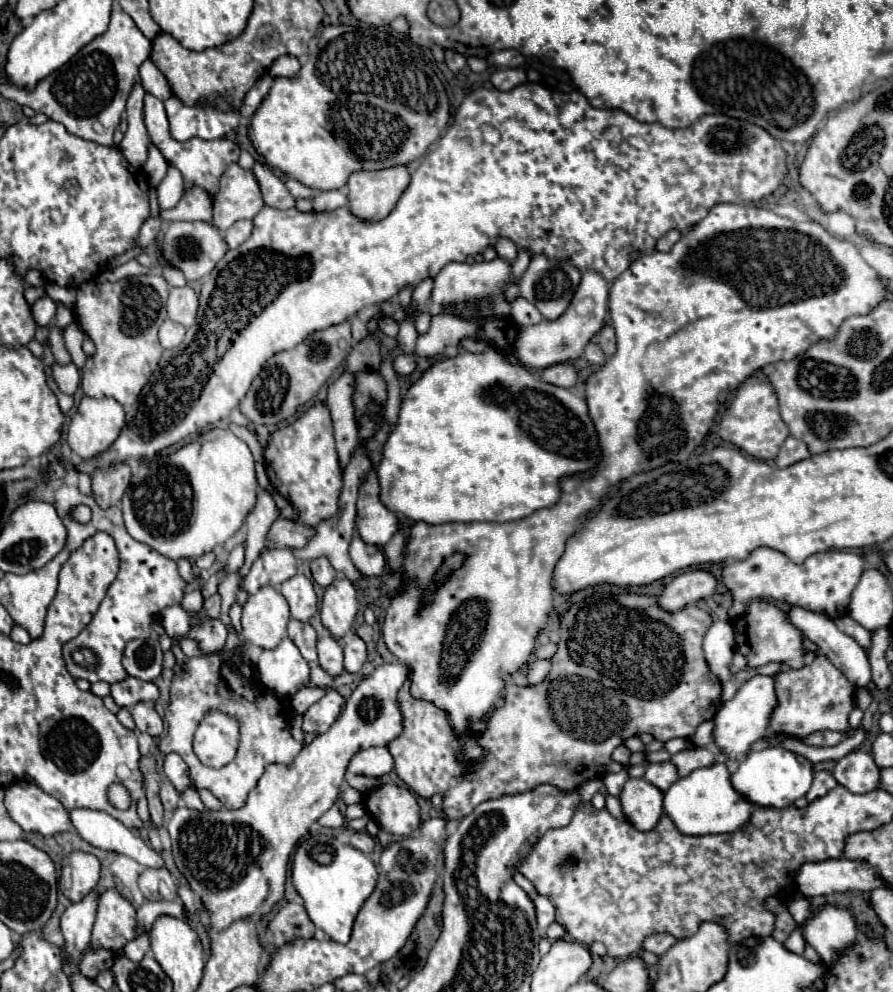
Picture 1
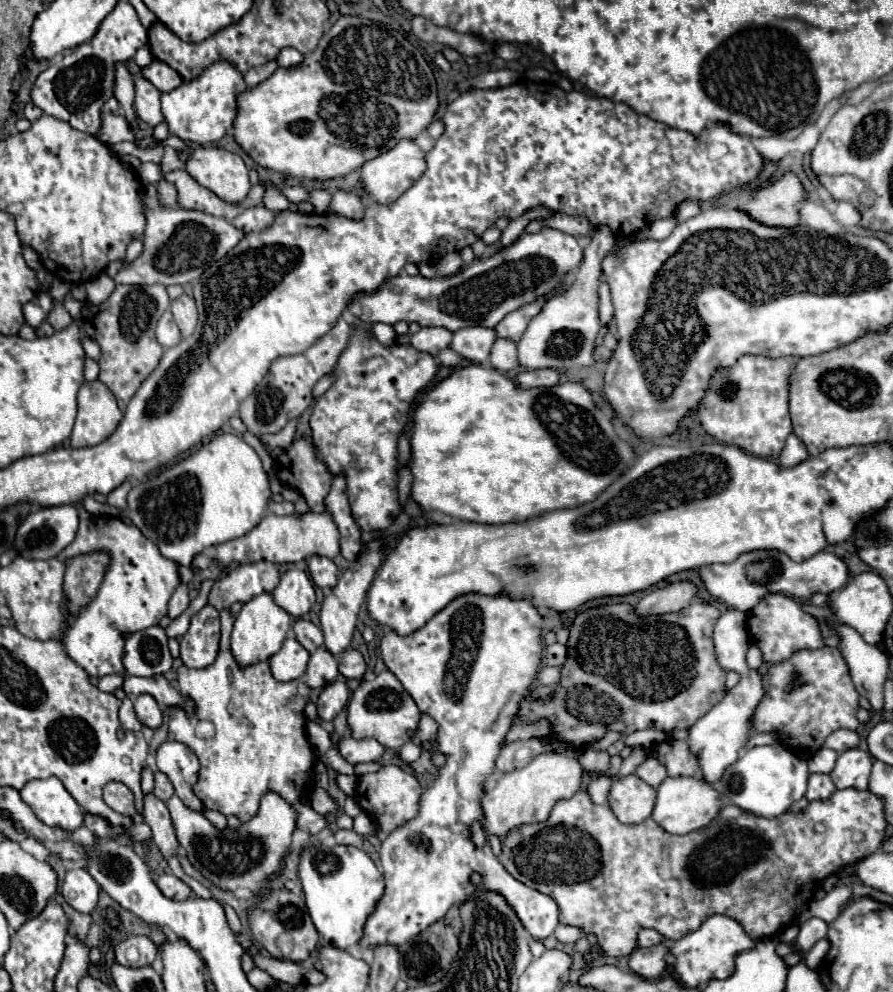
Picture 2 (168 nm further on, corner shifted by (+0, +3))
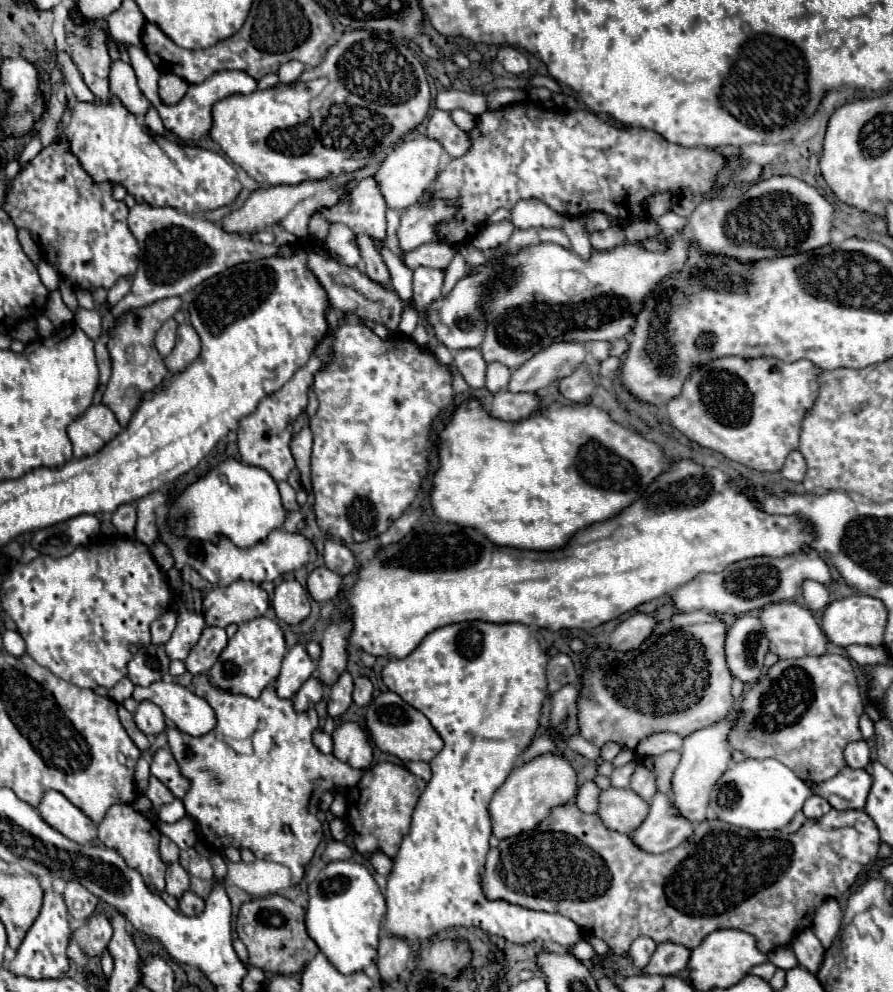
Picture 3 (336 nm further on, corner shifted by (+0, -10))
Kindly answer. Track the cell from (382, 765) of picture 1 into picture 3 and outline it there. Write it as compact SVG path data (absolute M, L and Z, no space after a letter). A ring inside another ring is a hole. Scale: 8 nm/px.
M344 722L332 732L334 756L352 768L366 770L372 764L372 744L366 730L356 722Z

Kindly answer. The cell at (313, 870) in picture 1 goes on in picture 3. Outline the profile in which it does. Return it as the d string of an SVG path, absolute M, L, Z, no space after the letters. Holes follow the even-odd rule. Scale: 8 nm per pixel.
M350 860L330 862L308 886L308 894L306 930L338 972L354 974L372 964L378 948L380 922L386 914L386 902L368 868Z

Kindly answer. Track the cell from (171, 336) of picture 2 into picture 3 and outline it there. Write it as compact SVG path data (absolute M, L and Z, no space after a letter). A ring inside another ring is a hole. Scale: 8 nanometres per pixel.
M168 320L168 322L162 324L162 328L158 330L154 344L156 344L156 348L158 348L158 352L160 352L162 358L166 358L166 356L172 352L174 344L176 344L176 330L178 330L176 320Z

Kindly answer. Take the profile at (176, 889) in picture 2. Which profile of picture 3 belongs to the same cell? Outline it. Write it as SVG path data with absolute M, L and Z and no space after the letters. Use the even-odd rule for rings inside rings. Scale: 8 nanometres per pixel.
M186 892L184 896L182 896L182 900L178 902L178 906L180 906L180 912L184 914L184 916L198 916L202 910L204 910L204 902L202 902L202 898L198 896L198 894L194 894L194 892Z

